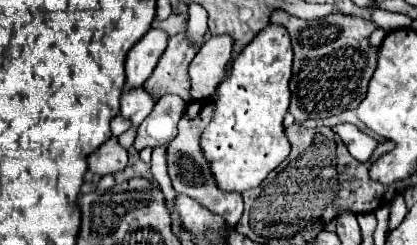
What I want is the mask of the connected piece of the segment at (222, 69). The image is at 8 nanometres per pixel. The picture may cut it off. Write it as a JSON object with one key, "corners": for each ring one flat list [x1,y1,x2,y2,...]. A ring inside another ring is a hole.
{"corners":[[215,35,207,41,197,57,189,65,189,79,191,79,191,97,211,99,217,91,219,83,227,75,227,67,233,61,233,37,231,35]]}

